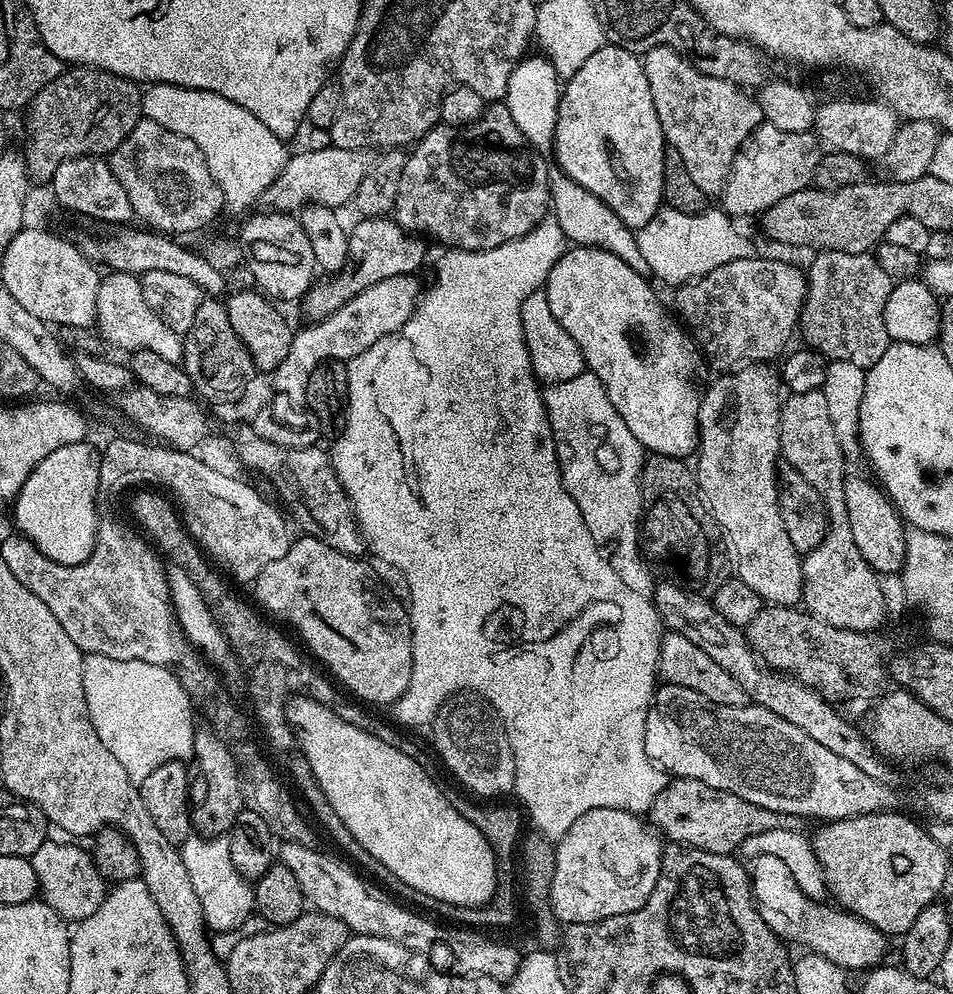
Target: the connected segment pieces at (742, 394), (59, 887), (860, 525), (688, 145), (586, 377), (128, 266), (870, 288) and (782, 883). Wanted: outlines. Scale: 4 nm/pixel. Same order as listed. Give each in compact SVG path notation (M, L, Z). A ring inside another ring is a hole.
M753 362L735 370L725 371L712 385L703 389L700 397L700 438L695 453L694 475L696 486L721 533L726 534L730 560L735 575L754 594L772 606L796 606L804 594L804 566L801 553L794 550L790 534L782 526L780 490L778 487L778 461L780 455L780 406L782 381L777 369L764 362Z
M55 838L45 840L30 857L34 874L40 887L38 896L50 910L54 910L66 922L85 920L98 910L106 895L106 881L98 866L92 860L92 853L87 847L79 848L79 843L59 844Z
M852 474L845 477L843 489L850 530L853 531L854 542L867 564L879 575L895 575L904 566L906 526L887 493L877 483L871 483Z
M658 46L643 53L646 82L650 82L650 98L658 110L665 141L682 158L690 178L710 198L724 191L738 150L748 141L755 128L765 123L759 99L752 100L738 84L722 78L710 78L692 65L691 60L674 48Z
M585 370L578 378L570 378L570 382L549 384L543 393L562 482L570 498L578 502L590 534L606 549L618 578L634 594L651 597L654 579L647 568L649 565L642 559L640 471L644 469L646 449L630 434L630 426L622 422L622 414L614 410L606 386L602 386L594 373Z
M151 231L128 232L117 240L96 240L89 248L86 255L89 260L99 262L113 272L128 272L132 276L141 277L150 270L166 270L169 274L178 274L181 278L190 278L194 286L198 286L201 293L216 298L224 288L225 273L212 265L207 255L199 256L196 252L190 252L180 244L175 244L175 239L164 234L153 234ZM101 260L101 261L100 261Z
M817 251L812 260L812 265L806 268L808 289L804 305L800 311L798 325L799 335L804 335L803 342L814 352L820 352L829 361L841 360L854 362L854 366L870 369L882 354L886 354L890 339L883 321L884 307L890 298L894 285L893 278L878 266L875 255L863 252L862 254L846 254L845 252Z
M770 854L755 857L750 864L750 883L752 899L760 909L760 917L776 936L789 945L801 944L801 949L821 955L845 970L871 970L887 954L890 940L885 933L850 912L827 908L827 903L811 900L798 886L795 876L786 870L786 862L770 858Z

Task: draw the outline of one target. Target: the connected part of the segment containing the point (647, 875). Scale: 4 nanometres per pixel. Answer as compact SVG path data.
M617 808L586 810L582 818L555 841L554 882L550 882L550 906L561 925L589 924L602 918L614 918L618 914L630 914L638 910L650 898L660 873L662 840L655 828L637 813Z

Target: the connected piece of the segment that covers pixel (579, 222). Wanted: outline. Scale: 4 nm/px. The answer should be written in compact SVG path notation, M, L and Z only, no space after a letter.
M556 174L550 180L552 186L552 199L550 201L550 212L556 221L556 227L560 229L561 237L565 241L576 246L587 246L590 248L601 248L626 262L634 271L644 274L648 272L646 258L642 258L642 250L638 250L636 232L628 228L594 194L590 194L582 186L578 186L563 174Z

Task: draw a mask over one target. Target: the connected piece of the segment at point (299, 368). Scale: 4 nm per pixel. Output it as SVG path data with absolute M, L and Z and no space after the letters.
M415 275L382 278L382 282L374 282L374 286L366 286L366 290L362 290L354 298L350 298L350 302L346 302L346 306L334 310L334 314L330 314L330 318L309 323L304 326L308 328L302 329L301 332L299 329L293 335L286 358L282 358L282 366L278 366L270 373L273 386L286 399L303 401L306 382L310 382L310 374L314 374L314 366L318 366L323 360L343 360L345 362L353 360L355 356L362 354L370 346L374 346L374 342L398 332L402 326L406 326L406 322L412 316L412 311L416 309L418 299L416 279Z

